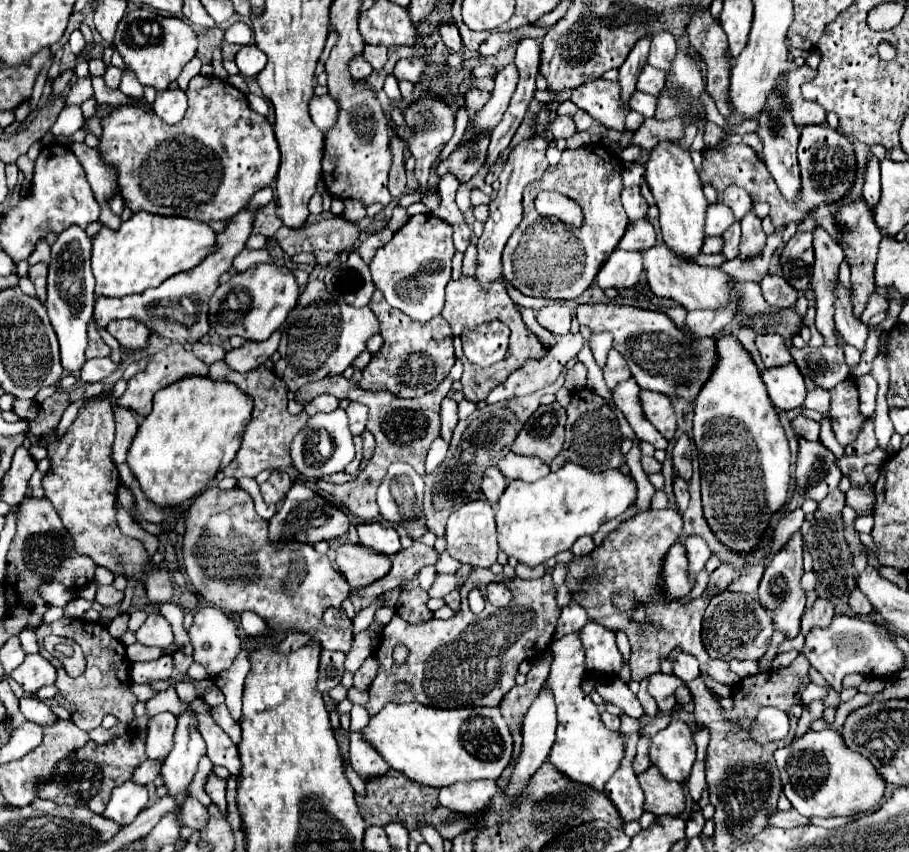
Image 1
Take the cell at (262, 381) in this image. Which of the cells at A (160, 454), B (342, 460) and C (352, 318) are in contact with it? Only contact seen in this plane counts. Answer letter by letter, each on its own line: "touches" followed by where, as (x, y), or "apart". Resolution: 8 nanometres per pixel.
A: touches (251, 413)
B: touches (293, 439)
C: touches (285, 382)

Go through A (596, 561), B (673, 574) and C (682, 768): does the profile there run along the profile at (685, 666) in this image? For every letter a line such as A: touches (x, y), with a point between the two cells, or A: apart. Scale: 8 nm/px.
A: touches (691, 654)
B: apart
C: apart

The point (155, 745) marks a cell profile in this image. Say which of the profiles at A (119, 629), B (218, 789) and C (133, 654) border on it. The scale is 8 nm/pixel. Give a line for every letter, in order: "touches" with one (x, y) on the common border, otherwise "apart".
A: apart
B: apart
C: apart

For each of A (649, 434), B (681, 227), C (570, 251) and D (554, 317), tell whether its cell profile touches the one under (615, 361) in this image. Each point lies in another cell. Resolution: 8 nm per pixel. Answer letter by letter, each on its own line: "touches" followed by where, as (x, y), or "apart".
A: touches (621, 381)
B: apart
C: apart
D: apart

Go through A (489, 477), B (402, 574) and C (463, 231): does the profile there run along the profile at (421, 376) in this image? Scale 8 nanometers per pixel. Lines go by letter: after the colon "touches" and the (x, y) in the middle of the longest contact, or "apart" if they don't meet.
A: apart
B: apart
C: apart

